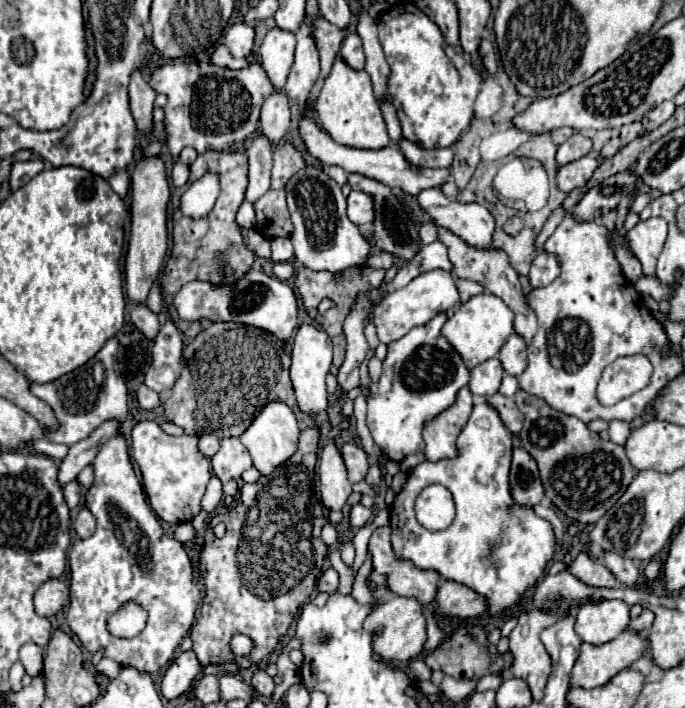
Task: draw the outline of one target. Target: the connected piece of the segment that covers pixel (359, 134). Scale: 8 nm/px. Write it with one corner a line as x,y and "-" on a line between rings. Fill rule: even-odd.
336,58
330,76
324,80
320,96
316,100
316,112
318,112
318,120
322,122
322,128
338,144
352,148
368,148
368,150
380,150
390,144
386,122
374,98
368,72
350,68
342,58

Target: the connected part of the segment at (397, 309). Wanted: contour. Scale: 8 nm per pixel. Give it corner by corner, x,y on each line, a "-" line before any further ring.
432,270
432,272
420,274
408,286
398,288
396,292
390,292
380,302
380,306
376,306
376,310
374,310
374,324
376,324
376,328
380,332
380,342
388,344
388,342
400,340
412,328
424,326
428,320
432,320
432,316
436,316
438,312
446,312
456,302
460,302
460,300
458,300
456,280
454,280
454,276
450,272

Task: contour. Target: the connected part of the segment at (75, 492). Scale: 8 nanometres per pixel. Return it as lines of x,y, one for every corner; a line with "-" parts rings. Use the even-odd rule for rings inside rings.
76,480
64,486
64,498
68,508
76,508
80,504
80,484

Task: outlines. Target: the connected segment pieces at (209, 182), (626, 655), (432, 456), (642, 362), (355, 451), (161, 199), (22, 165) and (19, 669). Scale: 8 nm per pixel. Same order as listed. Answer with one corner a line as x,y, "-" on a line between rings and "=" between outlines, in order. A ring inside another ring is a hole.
206,174
198,180
198,196
194,198
192,206
192,218
204,218
212,208
220,194
220,176
-
198,202
198,204
196,204
=
624,630
616,640
602,646
582,644
580,656
572,668
572,686
604,686
618,672
636,662
648,648
648,640
634,630
=
462,388
458,392
458,398
454,406
438,414
430,424
424,428
424,442
426,460
446,460
456,456
456,436
464,430
464,424
468,422
468,416
472,414
474,398
468,388
=
624,356
604,368
598,384
598,400
604,406
612,406
618,400
632,396
650,382
652,364
644,356
=
352,442
340,444
338,450
340,450
340,454
344,458
344,464
348,468
348,480
350,482
360,482
368,472
366,452
358,444
352,444
=
160,158
138,160
132,174
132,232
128,242
128,254
124,262
126,274
126,294
132,304
144,304
152,284
158,280
166,252
168,252
168,232
166,232
166,206
170,200
170,188
166,180
166,168
=
32,158
28,162
14,162
10,172
10,192
16,192
16,188
22,188
32,176
44,170
44,162
38,158
=
20,662
10,668
10,684
12,684
12,690
14,690
14,692
22,690
22,676
24,676
24,674
26,674
26,672
24,672
24,666
22,666

